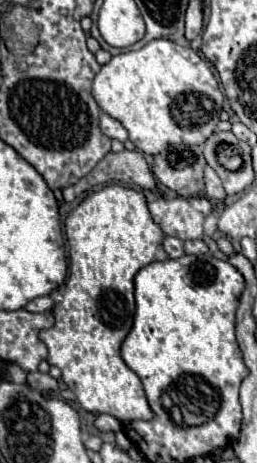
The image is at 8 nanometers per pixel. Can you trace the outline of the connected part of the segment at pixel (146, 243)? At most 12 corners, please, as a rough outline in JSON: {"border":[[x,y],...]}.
{"border":[[145,195],[65,219],[69,279],[39,339],[89,413],[153,419],[121,359],[133,277],[167,261]]}

